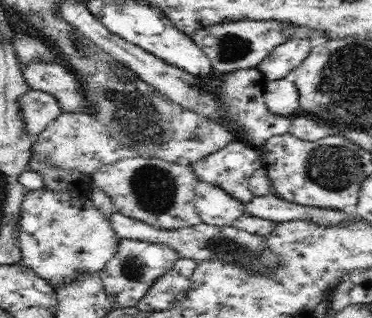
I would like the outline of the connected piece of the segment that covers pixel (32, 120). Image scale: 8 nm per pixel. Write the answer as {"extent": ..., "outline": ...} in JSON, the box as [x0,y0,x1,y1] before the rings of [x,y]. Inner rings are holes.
{"extent":[22,89,62,139],"outline":[[[31,89],[22,98],[23,117],[35,139],[54,118],[62,112],[61,103],[49,92]]]}

